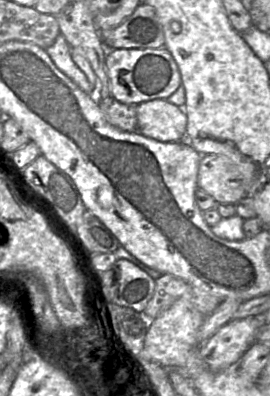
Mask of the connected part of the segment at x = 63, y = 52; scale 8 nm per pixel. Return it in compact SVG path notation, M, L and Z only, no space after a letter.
M61 33L57 36L55 42L45 51L59 70L67 75L84 92L92 95L92 86L86 75L72 60L69 44Z

